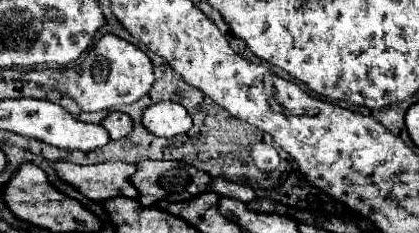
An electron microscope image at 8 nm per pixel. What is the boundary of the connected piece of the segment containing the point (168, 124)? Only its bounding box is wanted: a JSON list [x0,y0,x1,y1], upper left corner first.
[141,102,191,138]

